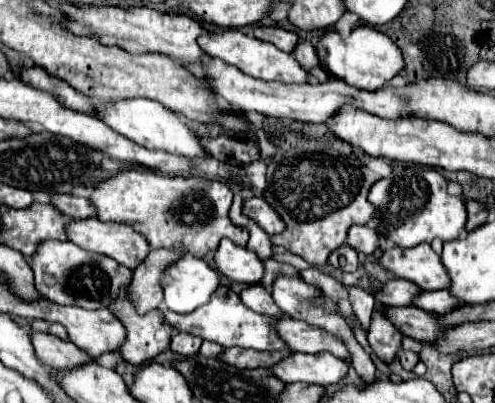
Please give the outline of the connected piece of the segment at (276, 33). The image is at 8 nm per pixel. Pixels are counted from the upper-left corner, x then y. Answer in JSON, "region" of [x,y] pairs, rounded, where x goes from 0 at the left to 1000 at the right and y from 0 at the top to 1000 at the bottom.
{"region":[[[533,62],[517,67],[513,92],[521,92],[525,102],[541,102],[578,132],[590,132],[594,117],[602,112],[602,87],[594,77],[578,77],[570,67],[533,67]]]}

